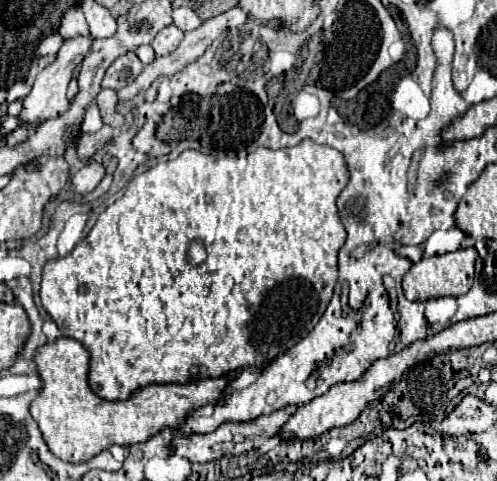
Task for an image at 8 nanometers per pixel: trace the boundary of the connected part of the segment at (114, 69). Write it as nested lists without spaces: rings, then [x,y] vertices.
[[[128,52],[120,58],[116,58],[112,62],[112,66],[106,70],[106,76],[102,80],[102,88],[112,88],[112,90],[120,90],[124,86],[128,86],[130,82],[136,80],[136,76],[144,70],[144,64],[140,68],[140,60],[134,52]]]

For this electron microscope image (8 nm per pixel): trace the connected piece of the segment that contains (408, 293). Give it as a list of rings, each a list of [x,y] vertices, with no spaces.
[[[460,248],[456,252],[448,252],[442,256],[430,256],[430,258],[422,258],[420,262],[412,264],[412,268],[406,272],[404,280],[402,280],[402,288],[404,288],[404,296],[408,300],[432,300],[432,298],[440,298],[440,296],[462,296],[470,290],[472,280],[474,280],[474,262],[476,262],[476,248]]]

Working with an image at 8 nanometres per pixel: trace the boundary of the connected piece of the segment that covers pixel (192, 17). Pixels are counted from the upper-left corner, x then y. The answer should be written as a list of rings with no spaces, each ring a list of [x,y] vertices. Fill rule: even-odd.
[[[188,6],[174,8],[172,10],[172,20],[174,20],[174,26],[178,26],[184,32],[190,32],[190,30],[194,30],[194,28],[198,28],[202,24],[200,18],[196,16],[196,12],[192,8],[188,8]]]

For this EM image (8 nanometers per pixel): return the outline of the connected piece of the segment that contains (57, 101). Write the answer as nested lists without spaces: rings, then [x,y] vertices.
[[[84,34],[84,36],[74,36],[74,38],[68,38],[68,40],[62,42],[62,46],[60,46],[60,50],[56,54],[56,60],[38,74],[38,78],[36,78],[36,82],[32,86],[32,92],[24,98],[24,110],[20,112],[20,118],[24,122],[40,122],[42,124],[48,118],[58,118],[58,116],[66,114],[66,110],[70,106],[70,102],[66,98],[66,86],[72,80],[74,70],[90,54],[92,40],[94,38],[90,34]]]

